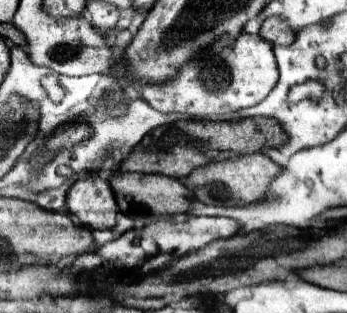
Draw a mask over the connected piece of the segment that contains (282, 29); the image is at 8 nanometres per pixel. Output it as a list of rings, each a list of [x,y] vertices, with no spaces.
[[[266,18],[262,22],[262,28],[260,28],[260,38],[264,38],[266,42],[270,44],[282,44],[282,46],[288,46],[296,34],[290,32],[290,28],[286,24],[282,24],[282,20],[276,20],[276,18]]]

